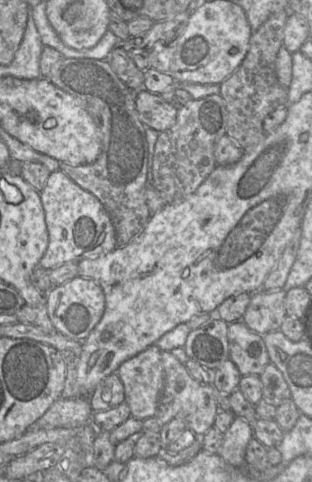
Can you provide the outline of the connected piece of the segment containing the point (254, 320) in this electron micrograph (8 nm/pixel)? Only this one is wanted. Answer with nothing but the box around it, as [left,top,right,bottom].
[241,289,287,336]

